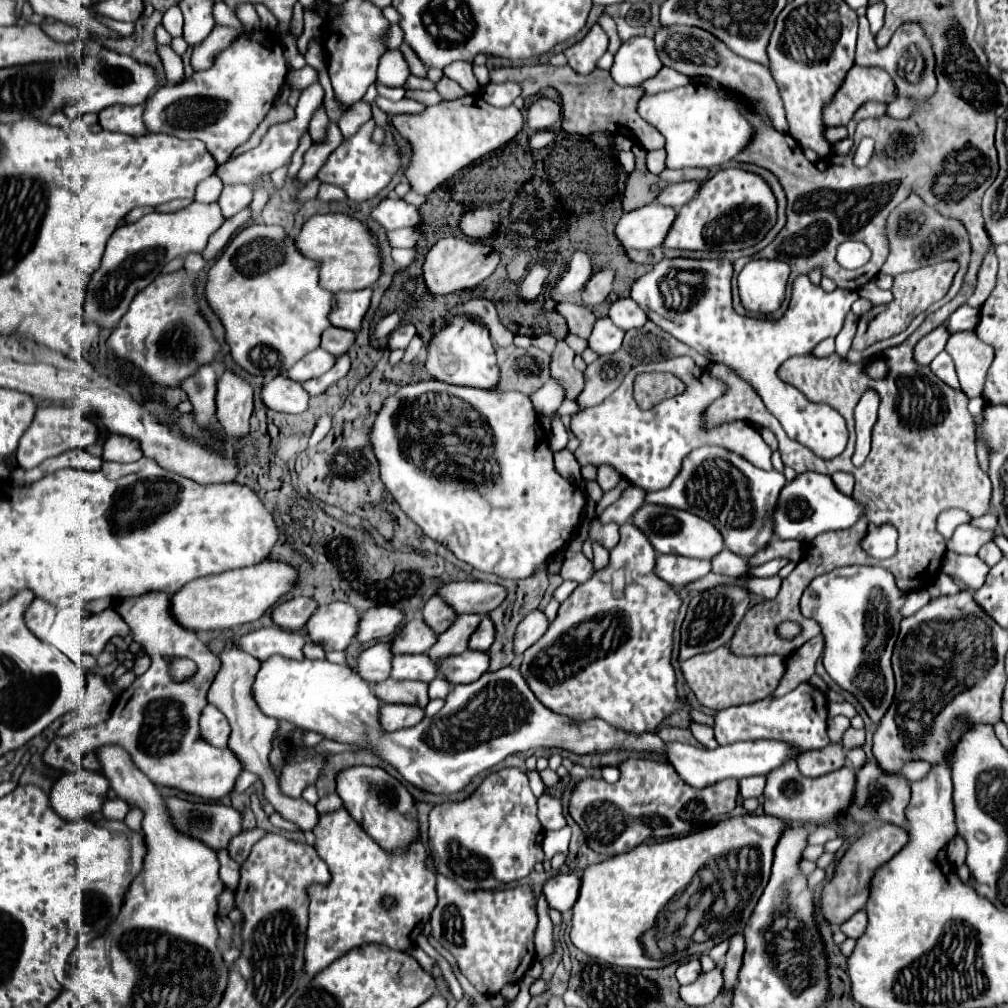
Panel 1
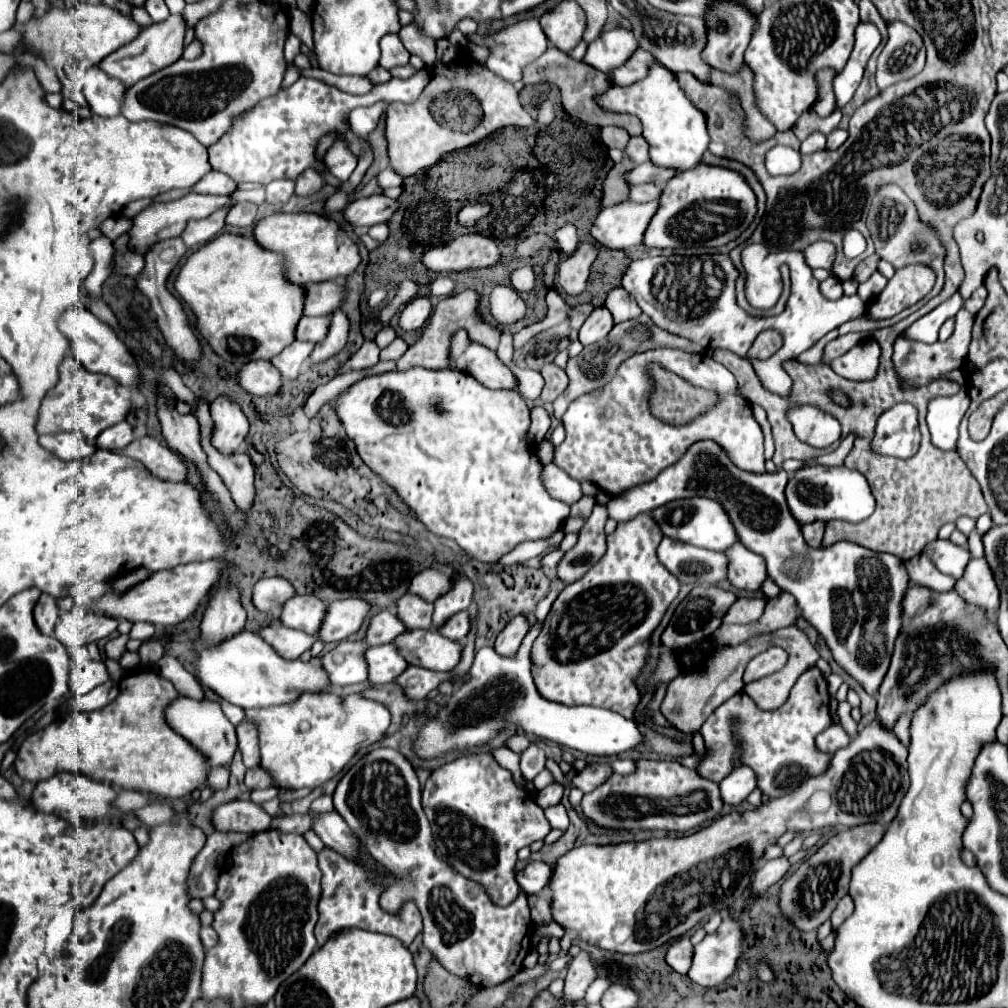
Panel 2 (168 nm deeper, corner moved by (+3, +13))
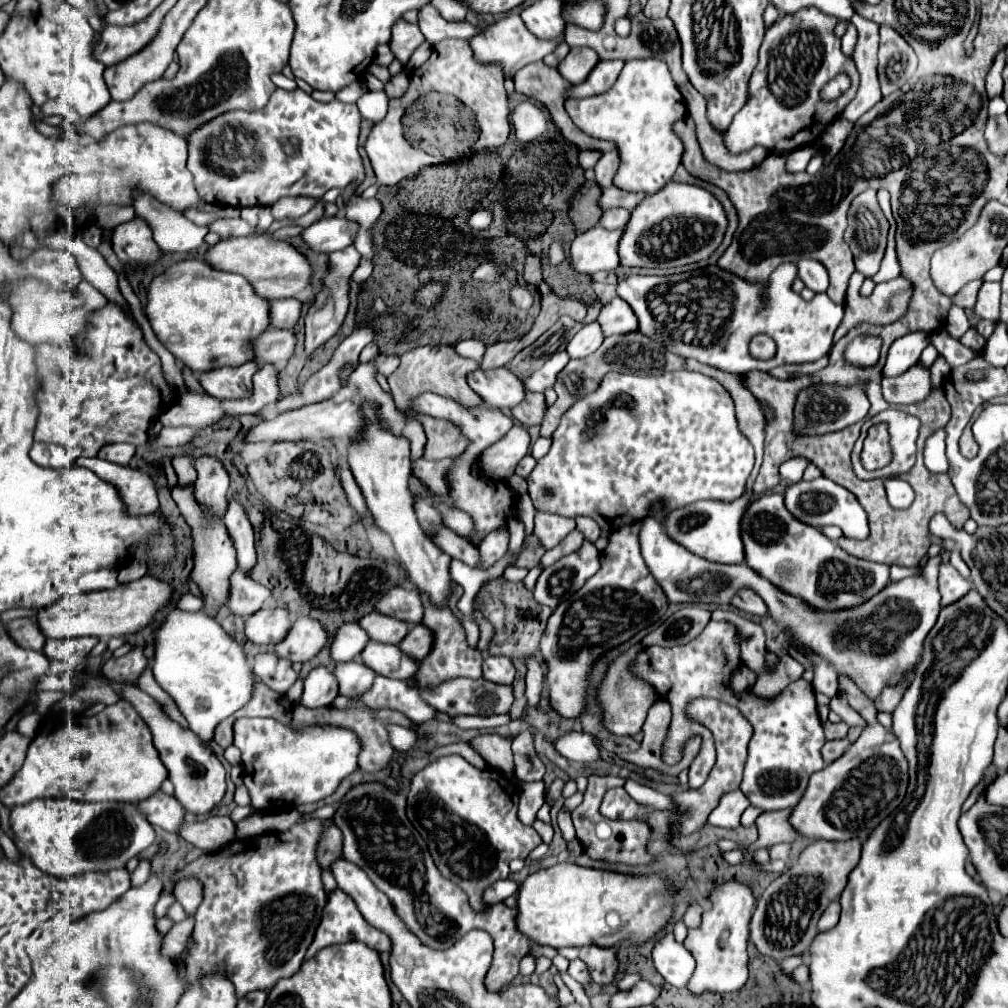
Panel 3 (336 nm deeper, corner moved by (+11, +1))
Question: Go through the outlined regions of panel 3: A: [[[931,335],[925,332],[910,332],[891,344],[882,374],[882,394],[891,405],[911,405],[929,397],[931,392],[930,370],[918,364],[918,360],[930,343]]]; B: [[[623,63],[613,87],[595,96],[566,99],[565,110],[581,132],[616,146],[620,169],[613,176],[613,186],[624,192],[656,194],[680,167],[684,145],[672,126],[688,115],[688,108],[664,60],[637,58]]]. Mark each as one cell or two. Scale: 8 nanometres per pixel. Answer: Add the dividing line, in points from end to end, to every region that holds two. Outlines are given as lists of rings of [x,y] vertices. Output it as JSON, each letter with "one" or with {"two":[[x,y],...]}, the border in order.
{"A":{"two":[[917,363],[899,376],[884,377]]},"B":"one"}

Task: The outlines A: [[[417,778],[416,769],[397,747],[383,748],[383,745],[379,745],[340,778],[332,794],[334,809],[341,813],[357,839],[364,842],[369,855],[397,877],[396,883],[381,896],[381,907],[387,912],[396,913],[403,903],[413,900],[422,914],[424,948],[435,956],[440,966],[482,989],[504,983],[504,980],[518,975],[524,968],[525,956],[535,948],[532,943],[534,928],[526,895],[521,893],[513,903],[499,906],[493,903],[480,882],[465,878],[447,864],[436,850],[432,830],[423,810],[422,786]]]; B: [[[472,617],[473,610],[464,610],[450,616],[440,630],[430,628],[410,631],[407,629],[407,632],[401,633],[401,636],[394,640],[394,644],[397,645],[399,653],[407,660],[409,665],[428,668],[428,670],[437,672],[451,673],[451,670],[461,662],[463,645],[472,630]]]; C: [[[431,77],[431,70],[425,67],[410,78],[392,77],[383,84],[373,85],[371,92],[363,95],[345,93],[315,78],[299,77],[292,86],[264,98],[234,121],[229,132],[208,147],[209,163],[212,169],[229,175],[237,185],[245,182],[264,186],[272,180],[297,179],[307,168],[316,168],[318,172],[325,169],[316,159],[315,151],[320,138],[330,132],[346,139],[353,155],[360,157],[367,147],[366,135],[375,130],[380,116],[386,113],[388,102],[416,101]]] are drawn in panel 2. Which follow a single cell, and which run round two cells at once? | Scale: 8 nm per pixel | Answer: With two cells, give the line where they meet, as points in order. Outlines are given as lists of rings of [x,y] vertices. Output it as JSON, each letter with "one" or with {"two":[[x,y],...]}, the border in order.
{"A":"one","B":{"two":[[438,630],[446,637],[458,641],[462,645]]},"C":{"two":[[387,102],[378,100],[367,106],[358,106],[346,117],[348,127],[364,138]]}}

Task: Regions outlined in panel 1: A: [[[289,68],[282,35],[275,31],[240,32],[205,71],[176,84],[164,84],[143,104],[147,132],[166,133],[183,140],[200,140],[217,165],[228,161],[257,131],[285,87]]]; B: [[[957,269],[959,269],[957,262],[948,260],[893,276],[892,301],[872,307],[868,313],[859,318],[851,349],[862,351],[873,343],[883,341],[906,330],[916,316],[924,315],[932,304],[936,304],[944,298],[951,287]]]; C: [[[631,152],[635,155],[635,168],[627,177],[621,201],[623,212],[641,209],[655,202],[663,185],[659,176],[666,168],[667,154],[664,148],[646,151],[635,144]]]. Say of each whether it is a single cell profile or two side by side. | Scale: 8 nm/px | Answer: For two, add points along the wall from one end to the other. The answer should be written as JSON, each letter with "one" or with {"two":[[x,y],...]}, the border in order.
{"A":"one","B":"one","C":{"two":[[647,151],[644,154],[644,164],[650,172],[658,176]]}}

